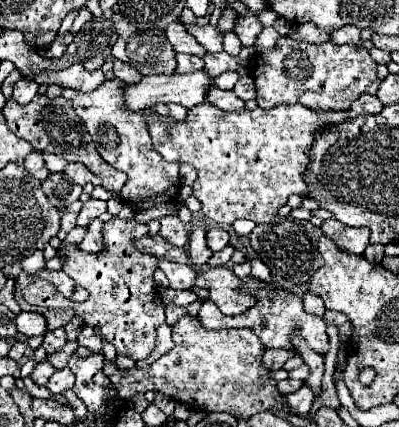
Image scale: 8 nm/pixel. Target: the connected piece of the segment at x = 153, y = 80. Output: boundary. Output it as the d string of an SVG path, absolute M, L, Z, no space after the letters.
M194 71L188 75L150 75L142 77L136 85L124 85L124 105L130 111L152 107L154 103L180 103L192 107L202 103L206 89L214 85L214 77L206 71Z

